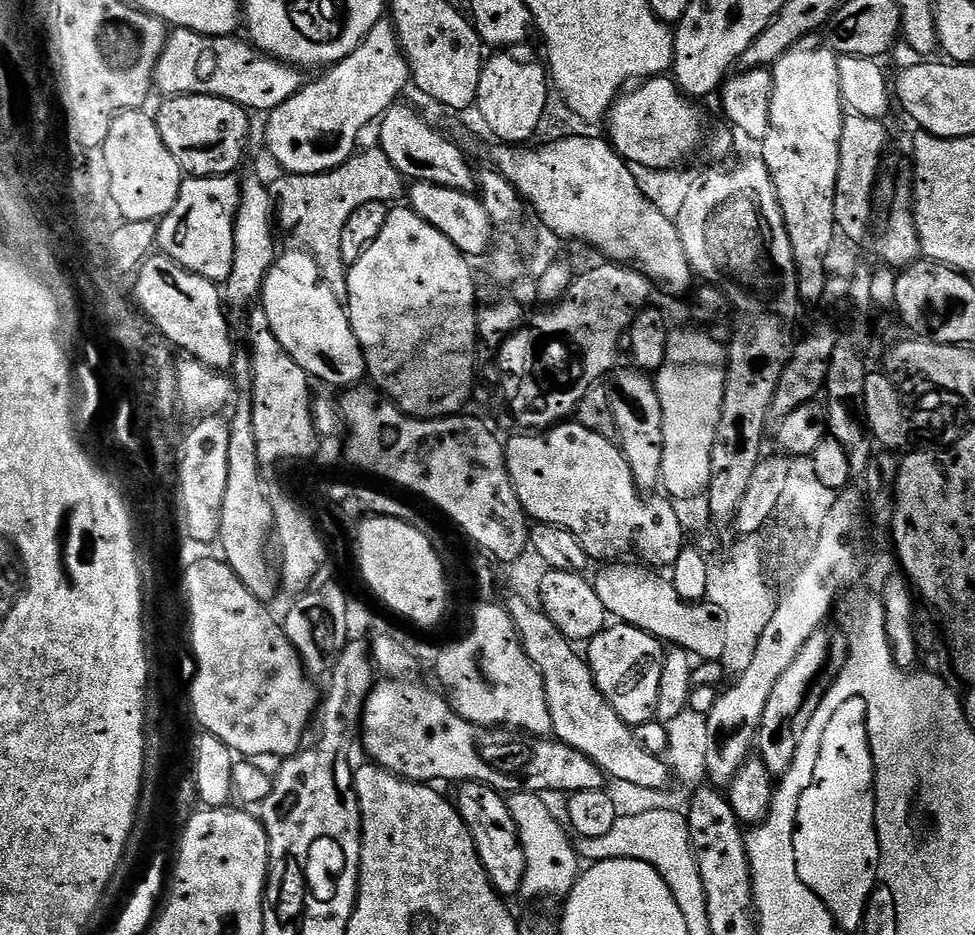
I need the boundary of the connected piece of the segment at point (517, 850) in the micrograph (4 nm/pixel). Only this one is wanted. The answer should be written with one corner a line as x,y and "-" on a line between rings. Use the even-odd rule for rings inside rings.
461,783
457,788
460,789
457,790
456,796
454,795
455,806
460,812
462,822
466,822
466,826
474,838
478,858
482,862
494,890
502,898
519,897
520,887
524,881
526,860
520,835
508,809
507,799
484,784

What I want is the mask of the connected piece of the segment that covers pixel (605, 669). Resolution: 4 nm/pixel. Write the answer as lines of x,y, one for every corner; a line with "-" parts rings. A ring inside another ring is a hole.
620,626
617,632
599,632
587,641
586,659
592,670
592,680
608,705
623,724
645,724
656,714
658,682
662,678
662,666
666,655
665,645
652,636
634,628

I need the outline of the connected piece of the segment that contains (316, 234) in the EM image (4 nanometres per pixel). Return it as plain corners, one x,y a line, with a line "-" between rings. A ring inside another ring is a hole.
372,146
363,152
357,151
348,157
347,160
327,169
318,172
305,172
303,174
284,174
284,177
274,186
274,204
278,209
278,224
284,228
289,228
297,236
299,243
316,260
318,270
334,290
334,298
344,302
348,299
348,268
346,260
344,264
344,248
340,245
342,241
342,229
348,223
350,206
359,205
364,202
367,196
380,196
383,192
388,192
391,188
396,188
402,183
402,177
397,172
396,167
390,162
390,158
379,147

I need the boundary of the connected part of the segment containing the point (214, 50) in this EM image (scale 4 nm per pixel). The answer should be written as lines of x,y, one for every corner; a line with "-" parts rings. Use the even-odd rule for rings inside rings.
176,28
169,31
164,49
160,51
160,57
156,59
155,87
161,88
168,96
179,96
189,92
204,92
208,96
221,96
223,100
233,100
235,104
242,104
249,110
257,108
261,114
276,108
302,87
299,67
268,55
249,43
247,39
239,40
238,37
239,35
236,34
211,36
189,28

